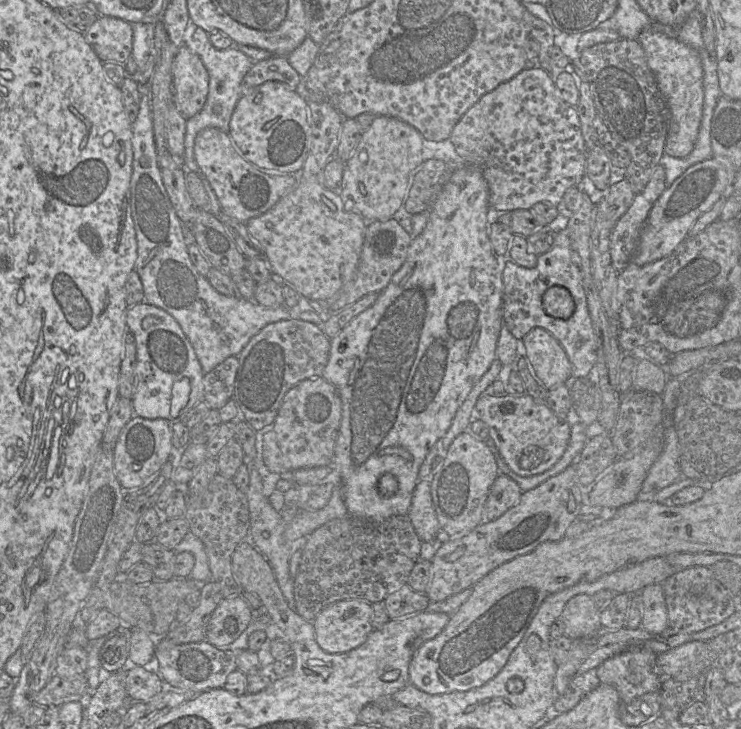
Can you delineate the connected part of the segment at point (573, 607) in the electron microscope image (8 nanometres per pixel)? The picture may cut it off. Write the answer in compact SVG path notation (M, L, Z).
M579 594L572 597L559 617L564 635L573 640L598 636L603 631L600 611L592 596Z

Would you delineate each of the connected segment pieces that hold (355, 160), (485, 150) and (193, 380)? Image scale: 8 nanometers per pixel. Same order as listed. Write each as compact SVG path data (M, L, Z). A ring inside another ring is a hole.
M375 116L351 158L345 163L341 194L352 197L365 221L386 221L404 204L411 178L424 162L424 138L409 124L389 116Z
M542 68L524 69L511 80L500 84L496 89L482 96L455 125L449 139L452 141L463 161L468 166L476 168L481 172L488 185L489 207L493 207L501 212L516 209L530 209L538 202L550 203L557 206L565 192L571 187L578 186L584 176L586 176L585 167L588 149L582 134L577 109L575 106L571 106L563 100L550 73Z
M148 302L130 306L126 323L136 343L135 387L131 403L134 416L146 419L164 419L170 423L181 421L183 416L203 399L204 372L195 351L179 323L165 310Z

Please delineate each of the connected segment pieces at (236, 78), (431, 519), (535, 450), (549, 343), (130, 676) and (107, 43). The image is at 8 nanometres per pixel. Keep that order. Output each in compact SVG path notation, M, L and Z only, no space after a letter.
M191 26L189 28L184 44L192 52L196 53L200 57L209 75L209 90L208 90L207 99L203 108L195 116L186 120L185 140L186 140L187 134L192 134L193 144L194 144L196 135L204 128L212 127L212 128L218 128L225 132L228 132L232 113L234 111L234 108L239 98L242 95L243 78L245 77L247 72L250 70L250 68L256 61L252 61L250 58L248 58L243 52L241 52L235 46L228 49L224 49L224 50L217 49L211 44L209 40L209 33L203 30L202 28L196 27L196 26Z
M429 480L417 483L407 517L422 541L420 559L431 561L437 550L438 545L435 543L435 539L440 528L433 506Z
M481 394L475 405L475 416L488 426L490 436L509 468L523 477L537 475L551 468L563 455L570 439L570 420L558 416L544 402L527 394Z
M533 328L520 342L523 355L547 389L568 385L573 378L571 363L563 347L547 330Z
M156 657L144 666L129 665L125 669L125 687L128 699L143 701L150 699L165 690L165 683L158 674Z
M99 16L82 34L103 63L124 64L132 55L132 24L123 19Z

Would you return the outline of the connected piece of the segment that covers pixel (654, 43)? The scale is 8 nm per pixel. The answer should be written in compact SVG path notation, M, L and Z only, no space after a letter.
M651 29L644 30L637 39L671 112L664 153L676 158L686 157L696 144L702 120L704 71L701 51L691 48L672 36Z

